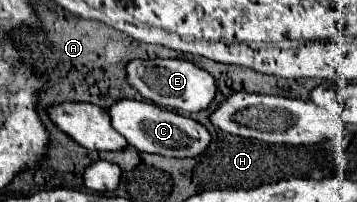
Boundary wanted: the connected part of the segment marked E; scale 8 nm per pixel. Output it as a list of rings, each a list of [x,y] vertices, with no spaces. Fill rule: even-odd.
[[[159,57],[157,59],[133,59],[127,65],[127,81],[145,99],[153,101],[159,107],[167,107],[179,113],[193,113],[193,111],[207,109],[217,93],[213,75],[185,59],[159,59]]]

